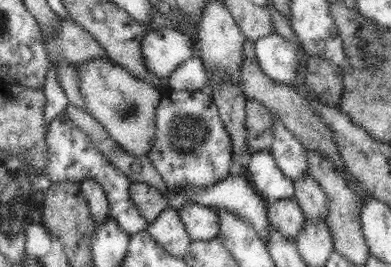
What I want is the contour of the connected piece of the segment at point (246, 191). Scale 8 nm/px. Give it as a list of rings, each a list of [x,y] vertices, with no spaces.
[[[228,175],[224,180],[212,186],[191,186],[189,184],[187,188],[170,190],[166,195],[168,196],[170,208],[174,210],[189,204],[199,204],[200,206],[207,206],[214,210],[227,210],[236,216],[236,218],[242,220],[242,222],[252,226],[264,243],[268,242],[269,220],[267,219],[267,201],[254,190],[253,186],[248,182],[248,178],[244,175],[238,175],[236,177]]]

